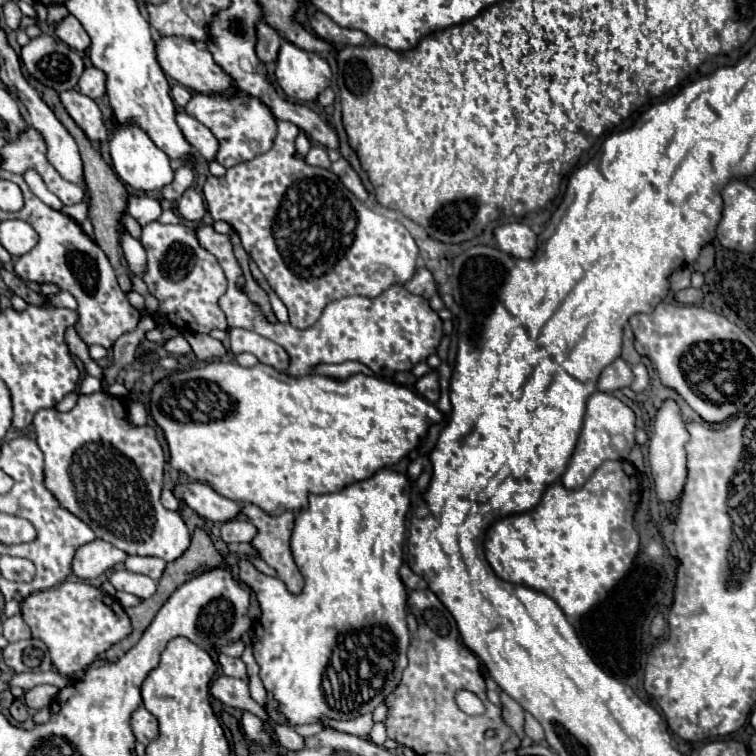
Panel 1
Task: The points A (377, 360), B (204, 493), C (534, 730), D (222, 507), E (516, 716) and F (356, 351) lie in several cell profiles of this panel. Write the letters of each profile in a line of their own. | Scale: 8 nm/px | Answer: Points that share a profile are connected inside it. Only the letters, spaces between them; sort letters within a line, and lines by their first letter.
A F
B D
C
E

